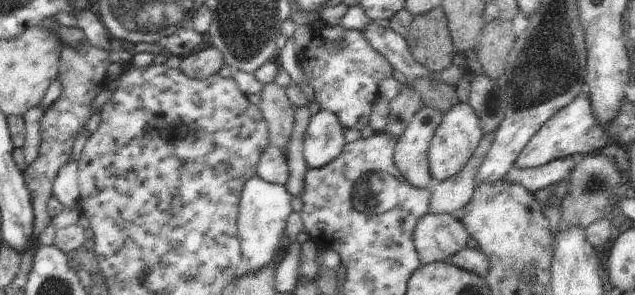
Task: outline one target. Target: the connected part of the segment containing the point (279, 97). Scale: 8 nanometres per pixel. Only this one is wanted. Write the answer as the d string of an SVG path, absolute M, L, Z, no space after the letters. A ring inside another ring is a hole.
M275 82L265 84L259 94L261 102L258 108L261 110L263 119L268 123L270 144L284 150L294 128L295 111L292 103L287 97L285 88Z

